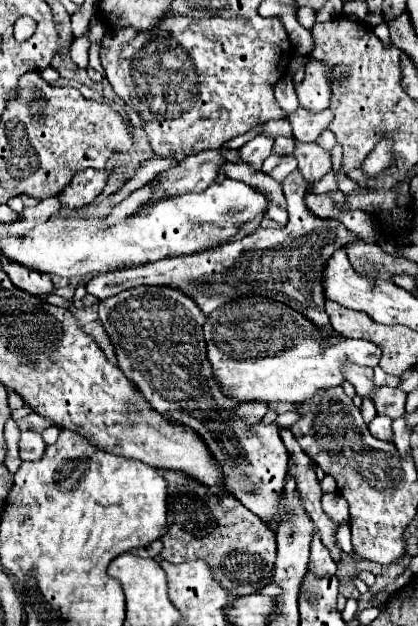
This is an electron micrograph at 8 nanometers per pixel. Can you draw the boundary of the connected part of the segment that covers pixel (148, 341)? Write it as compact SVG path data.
M141 285L99 303L99 319L111 337L117 365L129 377L153 409L181 421L201 433L213 455L225 469L225 485L245 507L265 523L277 513L277 497L283 493L287 477L287 449L275 423L245 423L237 417L239 401L225 395L213 375L207 357L203 323L207 315L181 289L169 285Z

